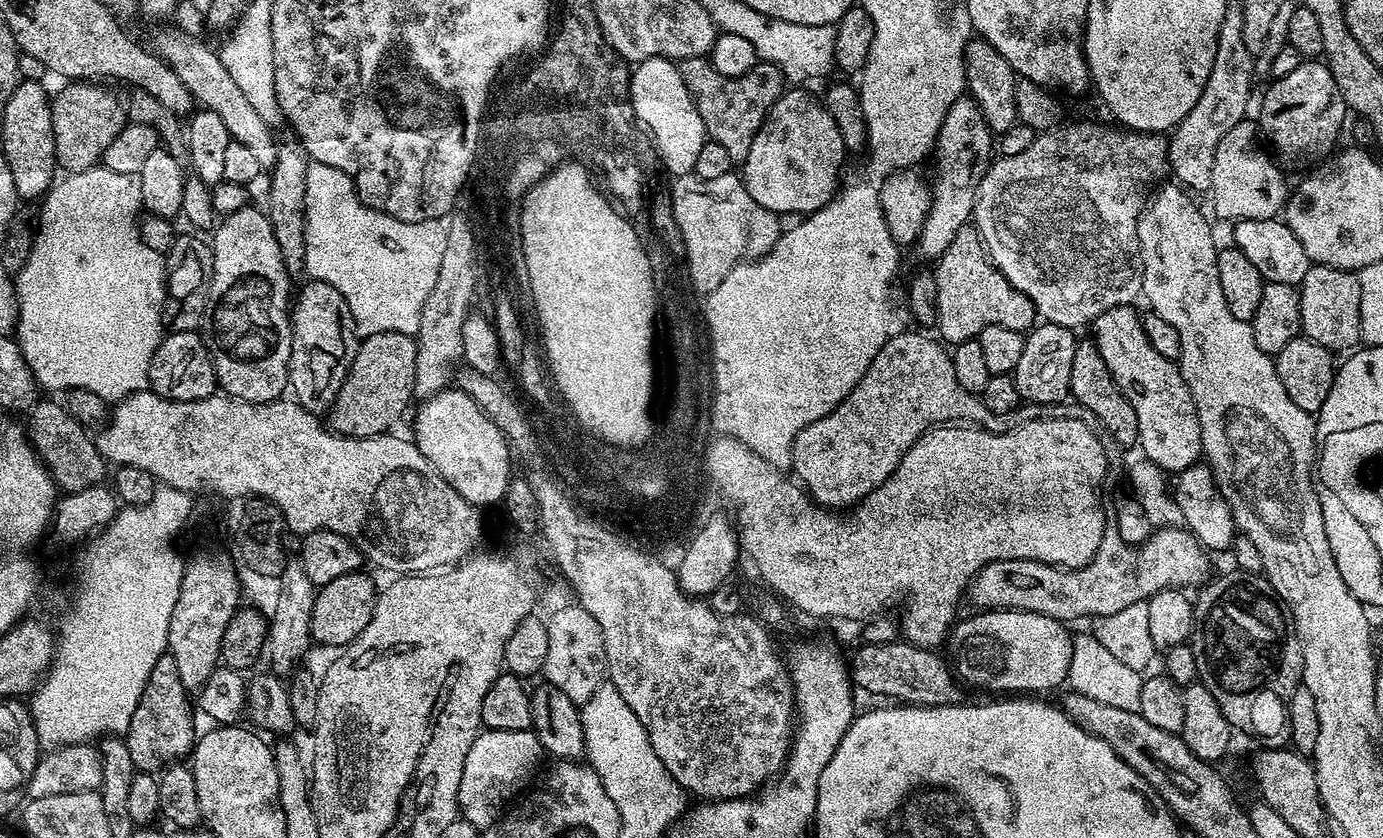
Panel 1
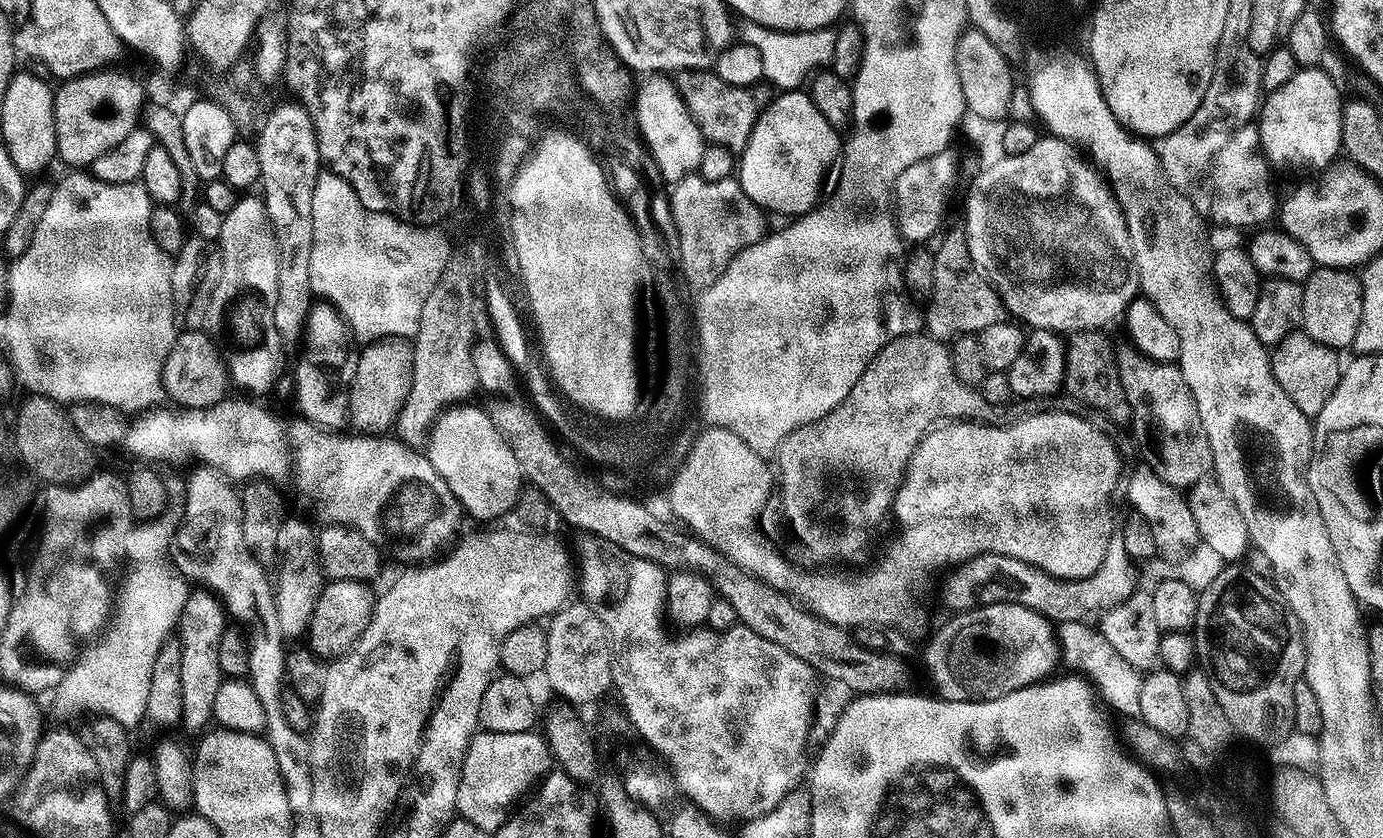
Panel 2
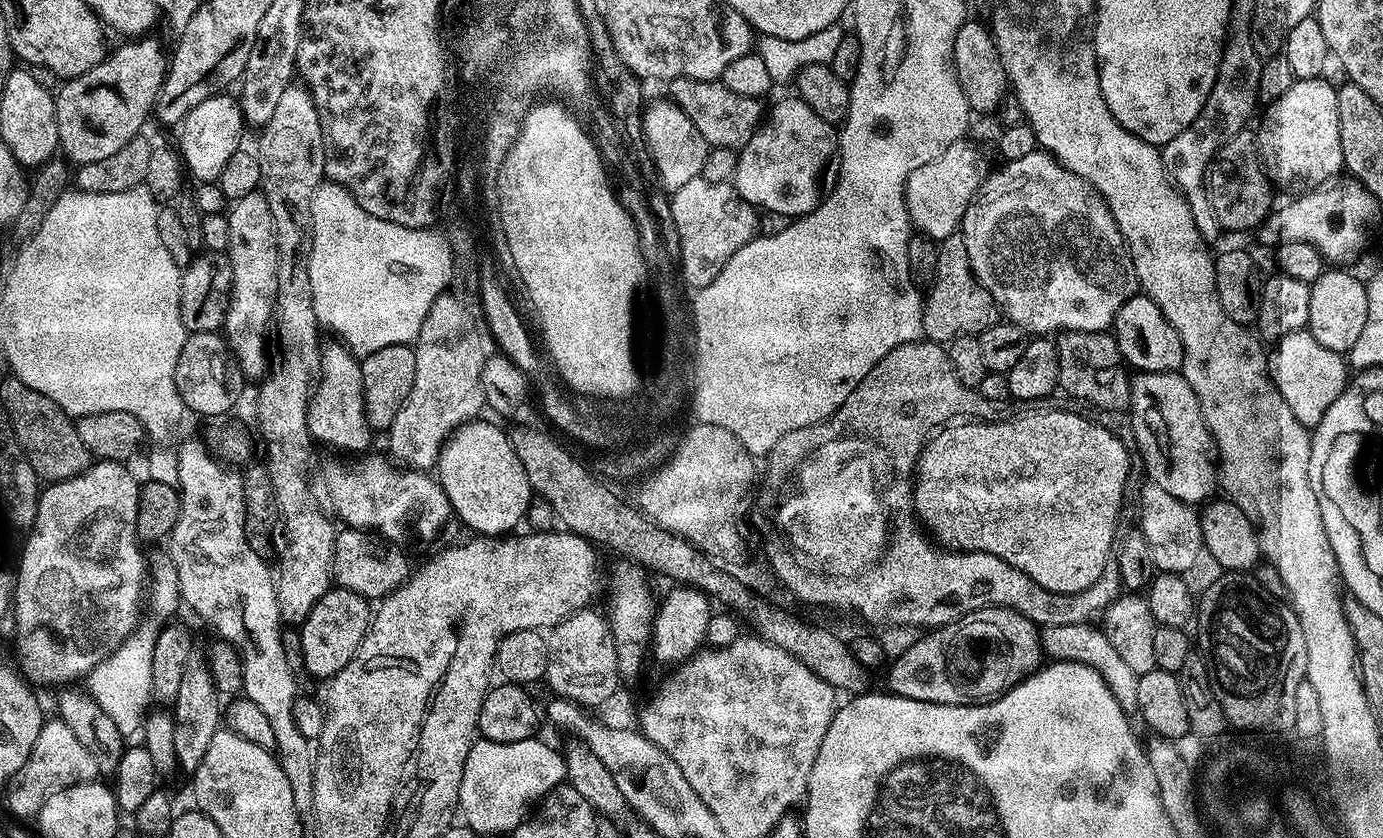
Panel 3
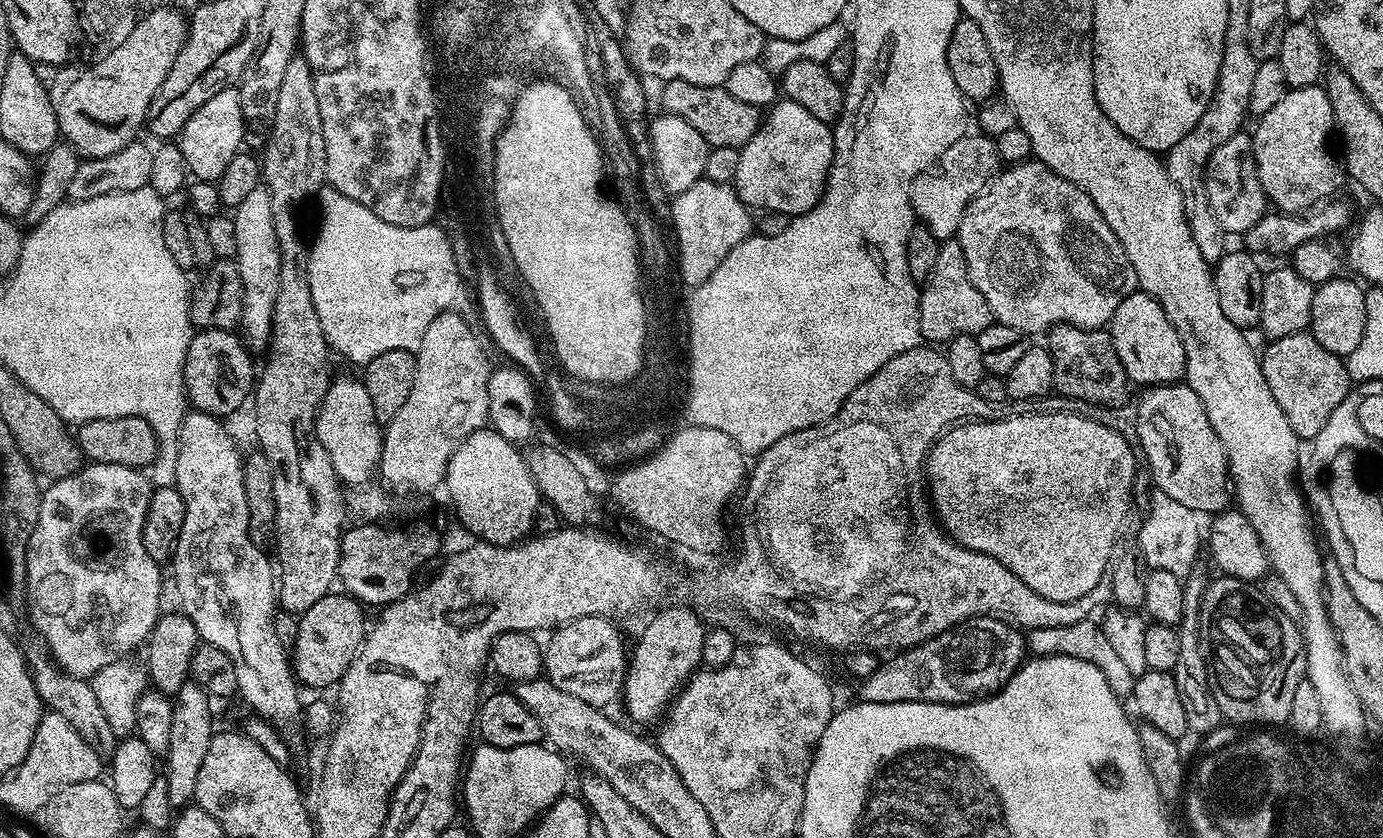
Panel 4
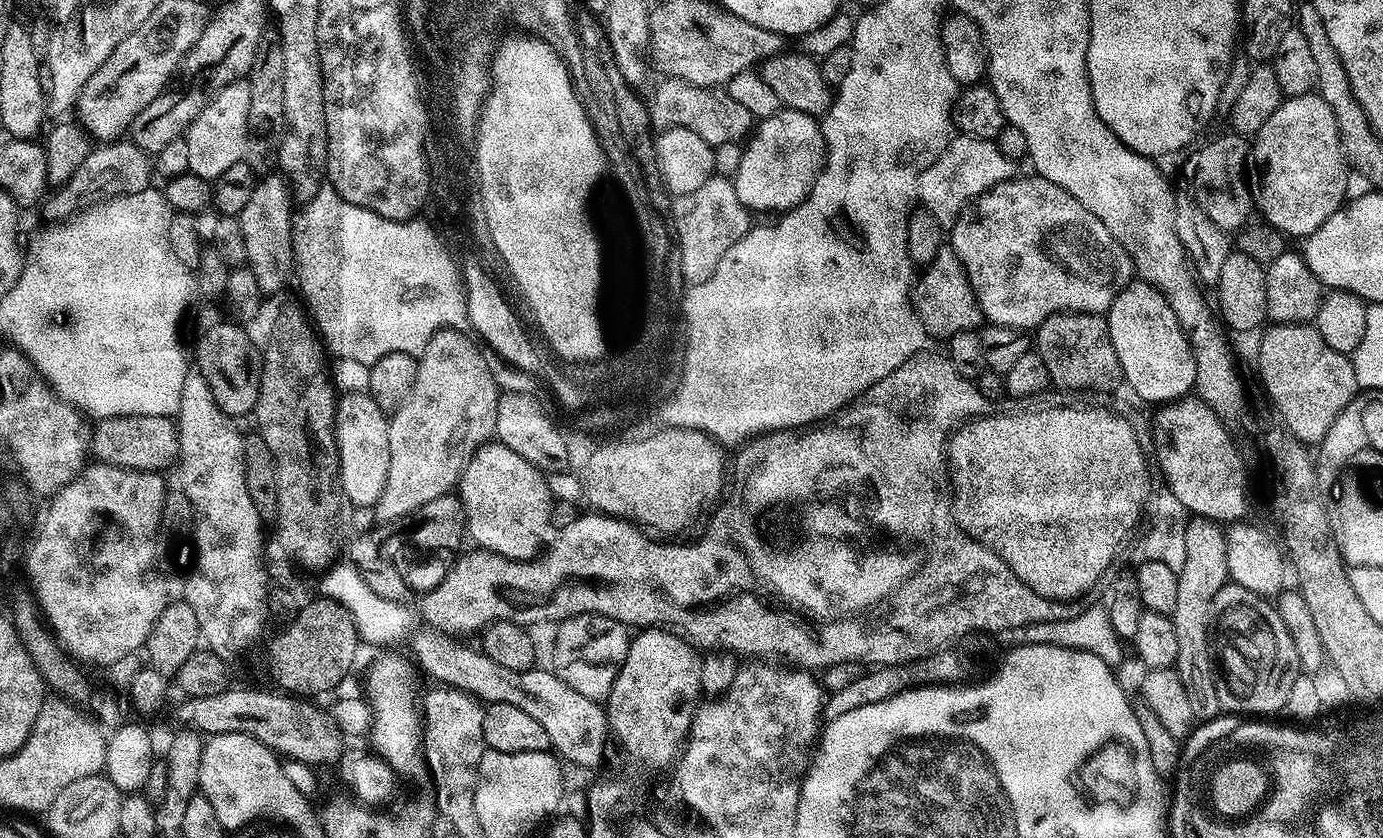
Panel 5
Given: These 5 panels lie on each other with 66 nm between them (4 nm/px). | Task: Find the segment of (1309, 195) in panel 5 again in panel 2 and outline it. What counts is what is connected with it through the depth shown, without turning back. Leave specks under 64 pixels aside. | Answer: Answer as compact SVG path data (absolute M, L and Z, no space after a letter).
M1320 66L1301 67L1278 90L1267 93L1258 109L1260 151L1273 169L1328 168L1341 155L1342 110L1340 88Z

